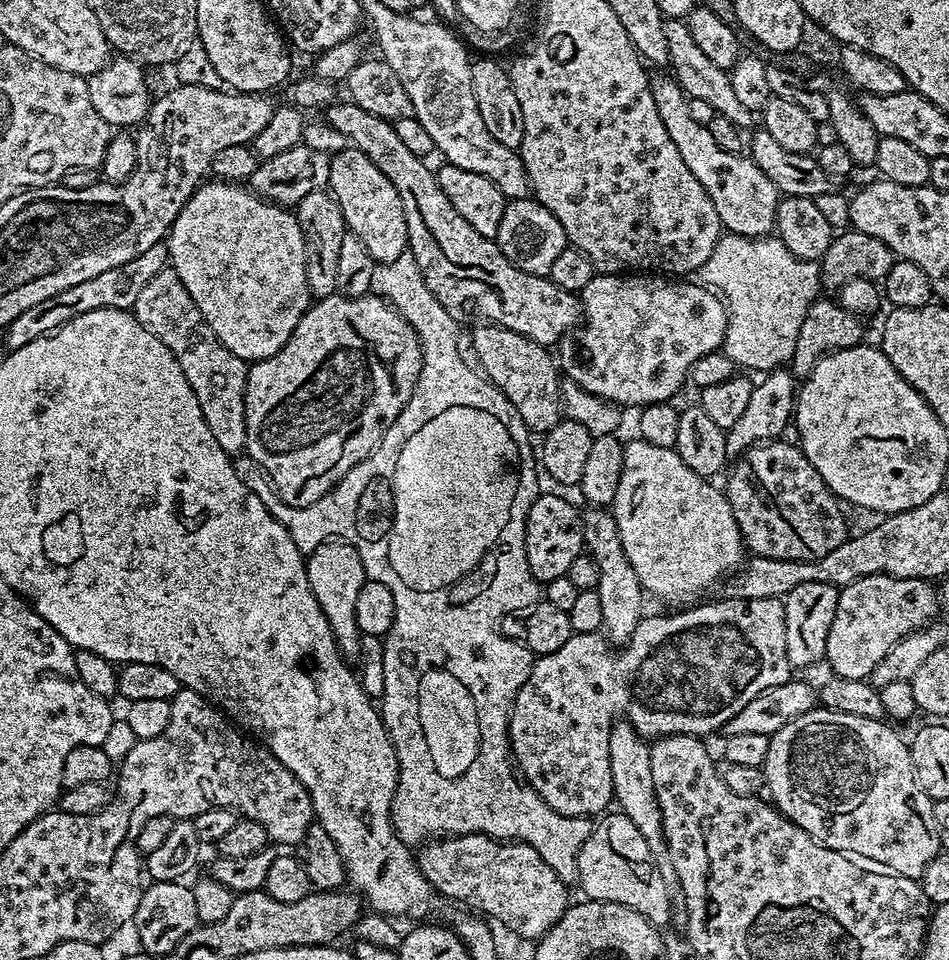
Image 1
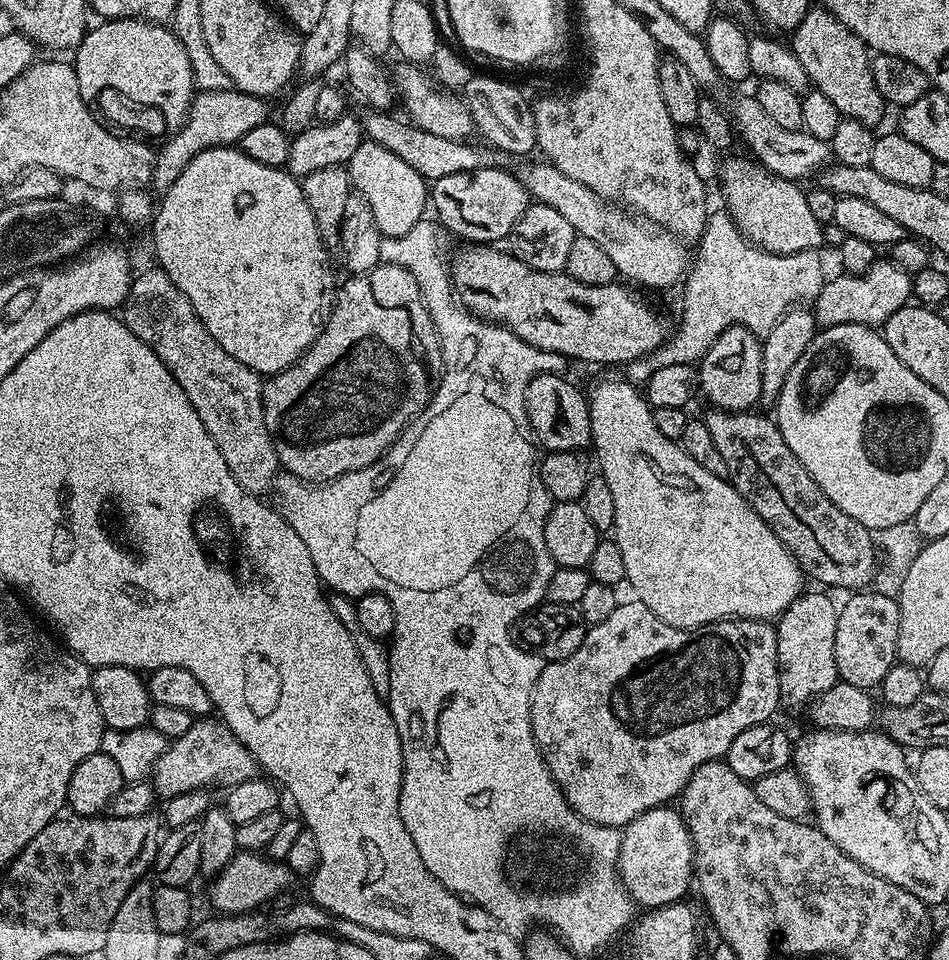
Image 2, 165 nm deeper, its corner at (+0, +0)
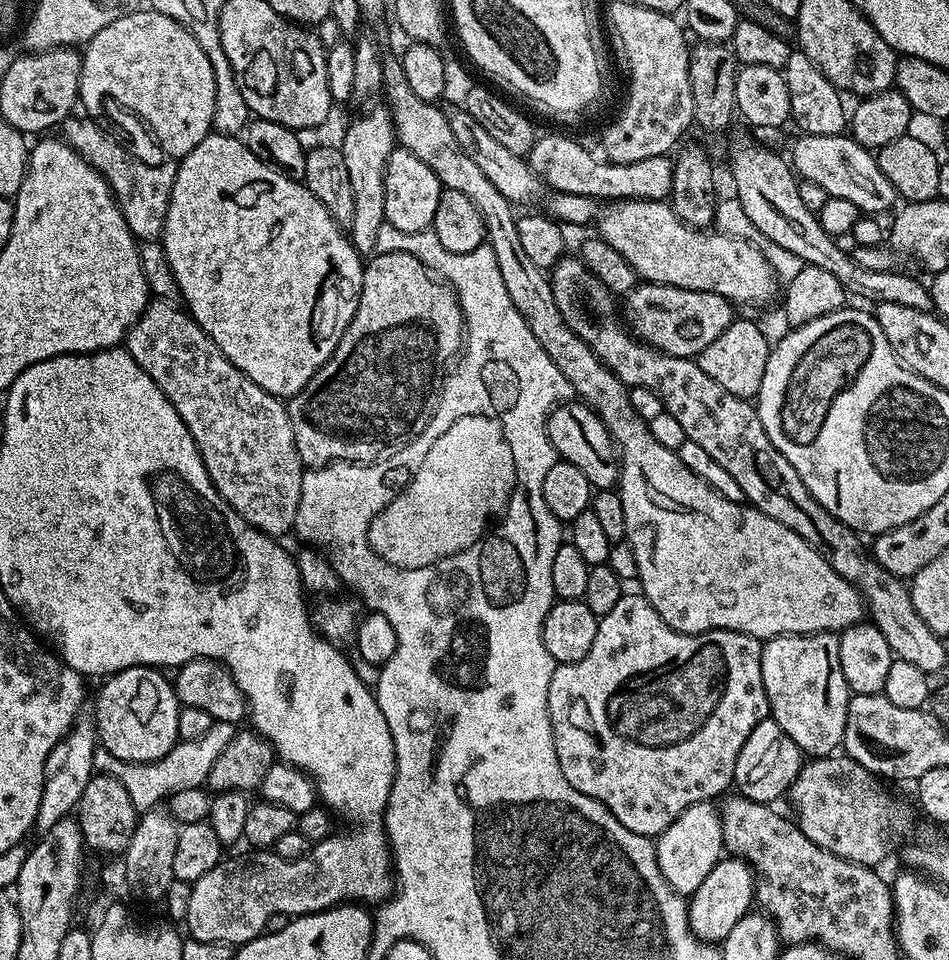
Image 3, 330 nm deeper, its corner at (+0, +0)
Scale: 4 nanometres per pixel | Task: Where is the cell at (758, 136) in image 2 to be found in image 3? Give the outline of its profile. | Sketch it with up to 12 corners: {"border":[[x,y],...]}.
{"border":[[797,135],[800,180],[880,214],[898,197],[851,135]]}

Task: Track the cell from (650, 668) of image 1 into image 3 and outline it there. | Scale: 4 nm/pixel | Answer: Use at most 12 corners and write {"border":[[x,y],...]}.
{"border":[[642,594],[557,664],[566,782],[661,836],[769,719],[762,647]]}

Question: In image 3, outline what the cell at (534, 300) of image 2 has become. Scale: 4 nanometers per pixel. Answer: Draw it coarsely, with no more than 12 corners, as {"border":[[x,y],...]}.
{"border":[[640,282],[622,316],[659,352],[696,358],[734,319],[722,294]]}

